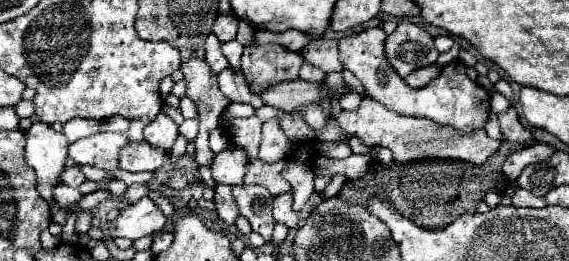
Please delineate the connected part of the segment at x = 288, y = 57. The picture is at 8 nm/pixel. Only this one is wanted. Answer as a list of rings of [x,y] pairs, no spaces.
[[[277,44],[249,46],[241,54],[241,70],[253,94],[261,94],[281,82],[297,80],[301,64],[303,58],[299,58],[299,52],[287,52]]]

